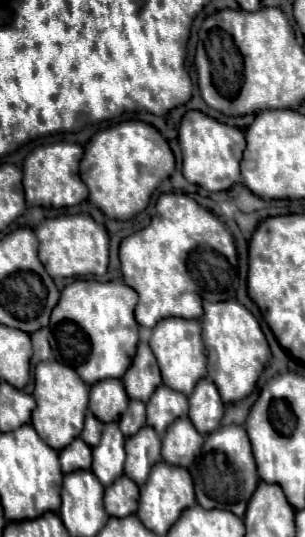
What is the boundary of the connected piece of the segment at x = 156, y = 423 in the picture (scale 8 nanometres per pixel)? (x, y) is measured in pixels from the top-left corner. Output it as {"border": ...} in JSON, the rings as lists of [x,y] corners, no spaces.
{"border":[[[158,386],[158,390],[146,404],[146,412],[148,426],[154,426],[154,430],[158,430],[158,434],[162,436],[176,418],[188,414],[188,400],[180,392],[174,392],[166,386]]]}

